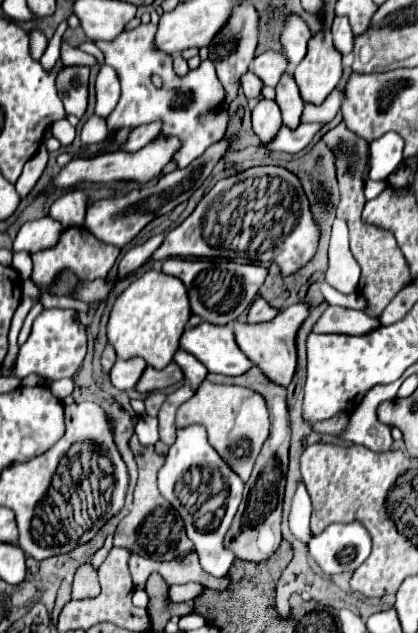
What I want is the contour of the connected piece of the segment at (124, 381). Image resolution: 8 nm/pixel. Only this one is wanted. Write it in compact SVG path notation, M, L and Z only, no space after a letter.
M129 358L129 360L117 360L109 372L111 382L119 390L131 390L135 388L135 382L139 380L139 374L143 374L143 368L147 364L143 358Z

